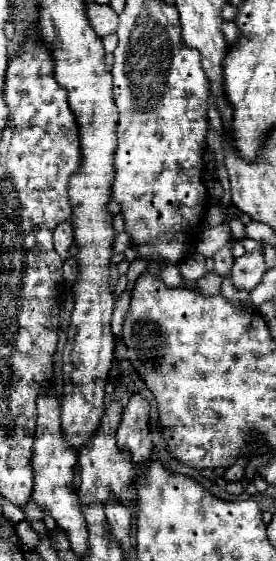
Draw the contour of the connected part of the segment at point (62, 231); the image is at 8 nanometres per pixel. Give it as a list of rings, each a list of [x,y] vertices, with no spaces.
[[[64,222],[54,230],[54,248],[62,260],[68,260],[70,246],[74,244],[74,228],[72,222]]]

